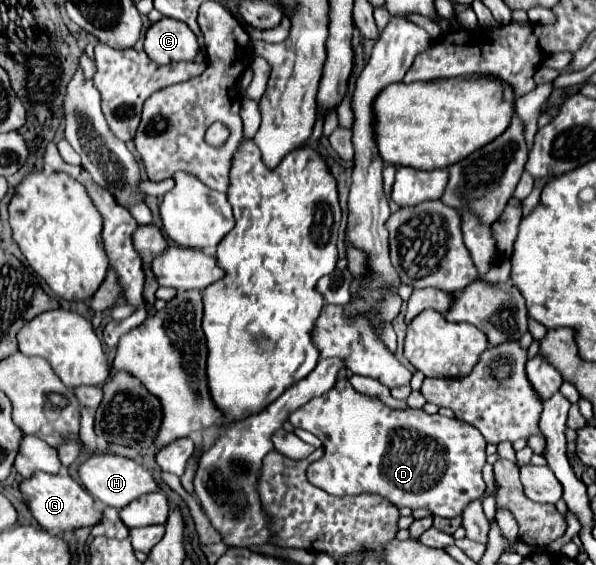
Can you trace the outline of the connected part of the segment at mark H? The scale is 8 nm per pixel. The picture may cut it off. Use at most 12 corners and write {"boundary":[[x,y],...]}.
{"boundary":[[94,454],[80,480],[96,500],[124,508],[158,484],[130,458]]}

